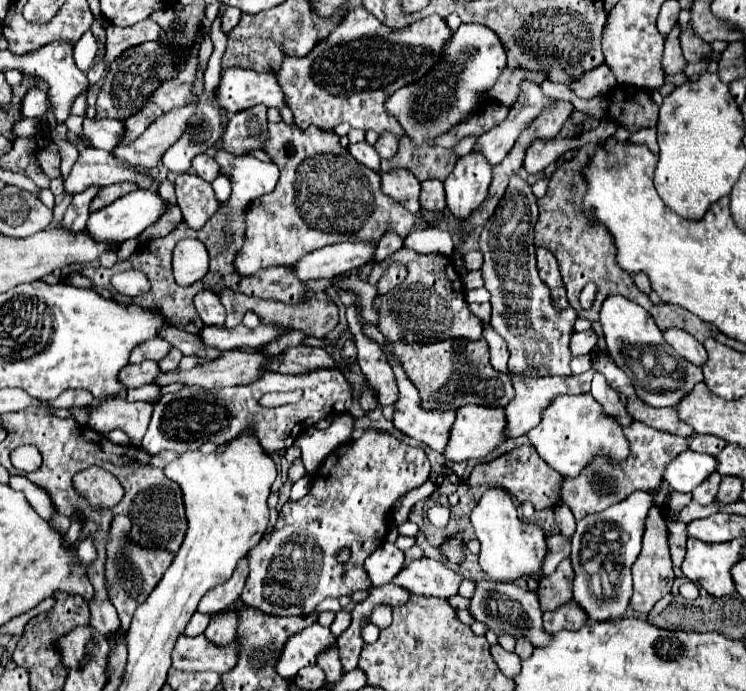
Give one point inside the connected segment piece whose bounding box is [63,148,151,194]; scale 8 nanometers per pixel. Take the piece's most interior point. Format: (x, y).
(94, 167)

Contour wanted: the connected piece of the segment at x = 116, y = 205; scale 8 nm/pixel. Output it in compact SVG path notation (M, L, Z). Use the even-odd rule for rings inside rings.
M135 190L135 192L115 200L113 204L109 204L97 212L91 212L85 232L89 232L89 236L93 236L93 240L113 240L115 244L121 244L127 238L139 236L149 224L157 222L165 210L167 210L167 204L159 198L157 192Z

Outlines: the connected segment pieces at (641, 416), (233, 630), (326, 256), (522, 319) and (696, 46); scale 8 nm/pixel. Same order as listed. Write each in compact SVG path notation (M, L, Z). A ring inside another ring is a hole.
M627 398L625 408L635 420L639 420L655 430L671 432L671 434L677 434L683 438L691 438L695 434L693 428L689 428L689 424L679 420L675 408L651 408L637 398Z
M229 606L227 610L213 614L211 624L205 630L205 636L217 644L229 644L237 636L237 606Z
M341 242L303 256L291 268L297 280L303 282L333 278L347 270L355 270L357 266L365 264L373 254L375 248L367 242Z
M511 176L505 196L497 206L495 214L485 224L479 244L485 256L481 266L485 288L491 294L491 326L505 338L509 350L509 368L521 372L527 378L535 376L571 376L571 352L569 340L575 332L577 312L567 308L557 312L551 306L549 288L541 282L535 268L535 245L533 230L537 224L537 198L531 186L519 178ZM521 282L521 294L519 294Z
M685 28L679 36L681 42L681 50L687 62L699 62L703 56L709 56L711 46L707 42L703 42L701 38L693 36L693 32L689 32L689 28Z

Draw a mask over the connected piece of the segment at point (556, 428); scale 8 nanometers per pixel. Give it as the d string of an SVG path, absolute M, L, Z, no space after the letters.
M591 394L581 396L557 396L549 402L549 408L541 412L541 422L527 434L537 454L553 466L561 476L577 476L595 454L623 460L629 454L629 442L623 436L617 420L607 416Z

